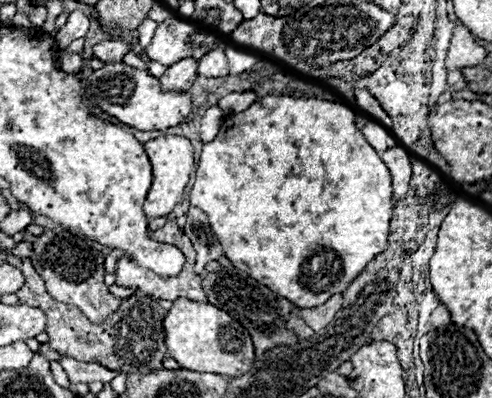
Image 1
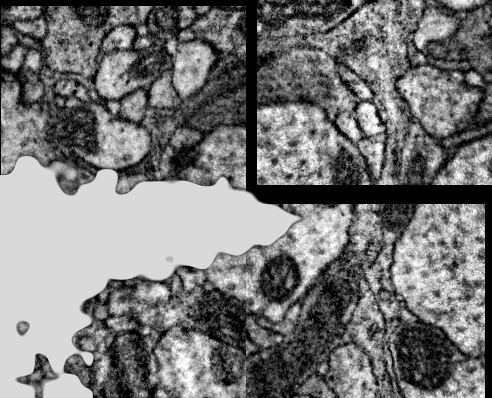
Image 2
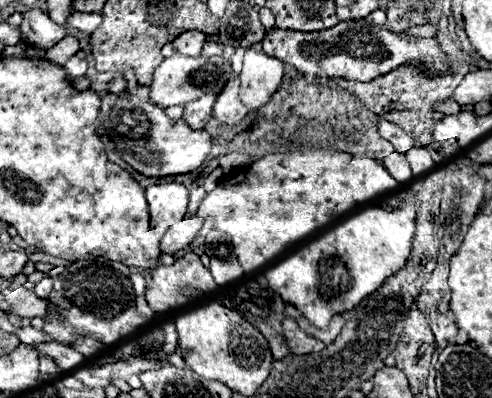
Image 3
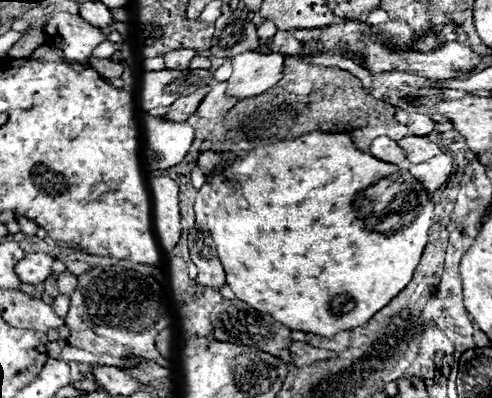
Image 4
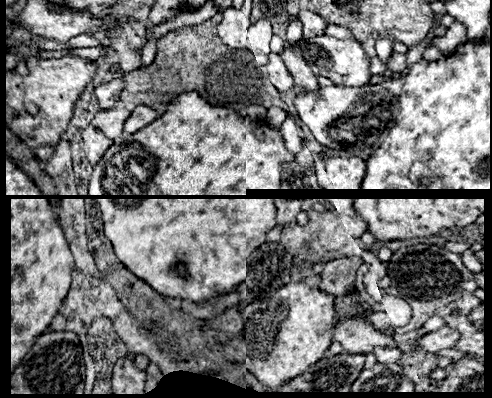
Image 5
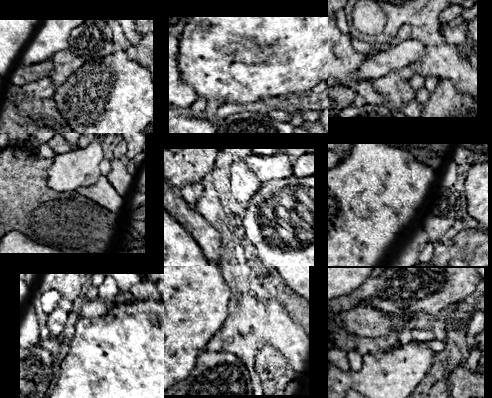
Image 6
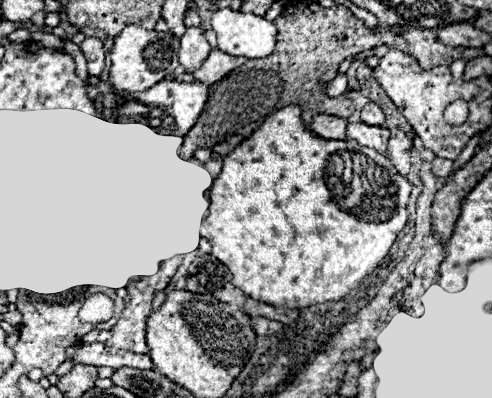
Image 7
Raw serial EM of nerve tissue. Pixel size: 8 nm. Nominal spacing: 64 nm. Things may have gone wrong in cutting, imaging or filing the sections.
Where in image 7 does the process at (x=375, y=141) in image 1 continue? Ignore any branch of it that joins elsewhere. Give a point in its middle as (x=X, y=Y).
(x=331, y=128)

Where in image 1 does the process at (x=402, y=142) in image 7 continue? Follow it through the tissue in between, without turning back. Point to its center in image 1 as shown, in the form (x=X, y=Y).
(x=397, y=158)

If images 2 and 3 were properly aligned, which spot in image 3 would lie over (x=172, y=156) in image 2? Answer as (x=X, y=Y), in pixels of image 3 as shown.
(x=222, y=170)

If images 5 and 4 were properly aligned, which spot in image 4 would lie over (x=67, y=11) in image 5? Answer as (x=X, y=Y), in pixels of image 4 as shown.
(x=442, y=59)

